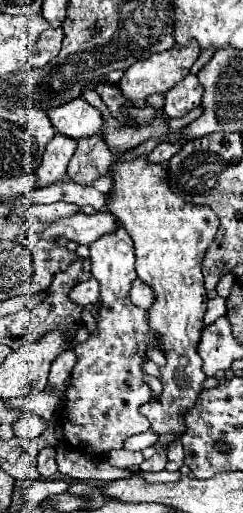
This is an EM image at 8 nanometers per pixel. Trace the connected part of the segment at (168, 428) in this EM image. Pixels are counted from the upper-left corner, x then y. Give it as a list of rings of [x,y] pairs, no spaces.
[[[145,155],[133,159],[133,161],[125,161],[125,163],[113,163],[111,171],[113,171],[113,189],[111,189],[113,201],[109,203],[109,211],[121,221],[121,225],[127,229],[127,233],[131,235],[131,239],[135,243],[137,277],[143,283],[147,283],[155,295],[155,301],[147,311],[147,323],[149,323],[149,329],[153,333],[157,333],[159,347],[167,359],[167,363],[163,367],[159,367],[161,385],[163,385],[161,395],[151,397],[151,401],[141,405],[139,413],[149,419],[151,431],[155,431],[159,435],[157,443],[153,445],[157,449],[157,453],[167,453],[169,443],[173,443],[175,439],[179,439],[187,431],[185,413],[197,403],[197,397],[201,395],[203,383],[207,379],[207,375],[203,373],[201,357],[197,353],[197,347],[201,341],[201,331],[205,327],[203,315],[205,315],[205,307],[207,307],[207,291],[203,287],[201,261],[203,261],[207,247],[215,239],[215,233],[219,229],[219,217],[213,213],[211,207],[207,207],[207,205],[197,207],[193,203],[183,201],[179,195],[175,195],[165,181],[165,167],[147,163]]]

